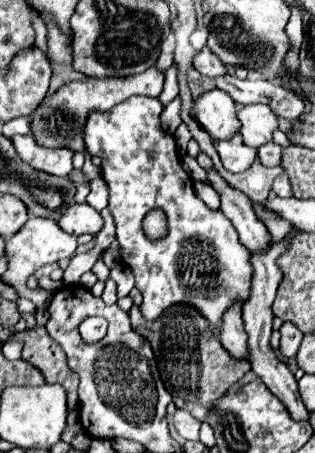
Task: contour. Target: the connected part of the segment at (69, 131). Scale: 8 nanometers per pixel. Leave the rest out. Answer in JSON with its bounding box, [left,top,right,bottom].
[32,66,164,152]

